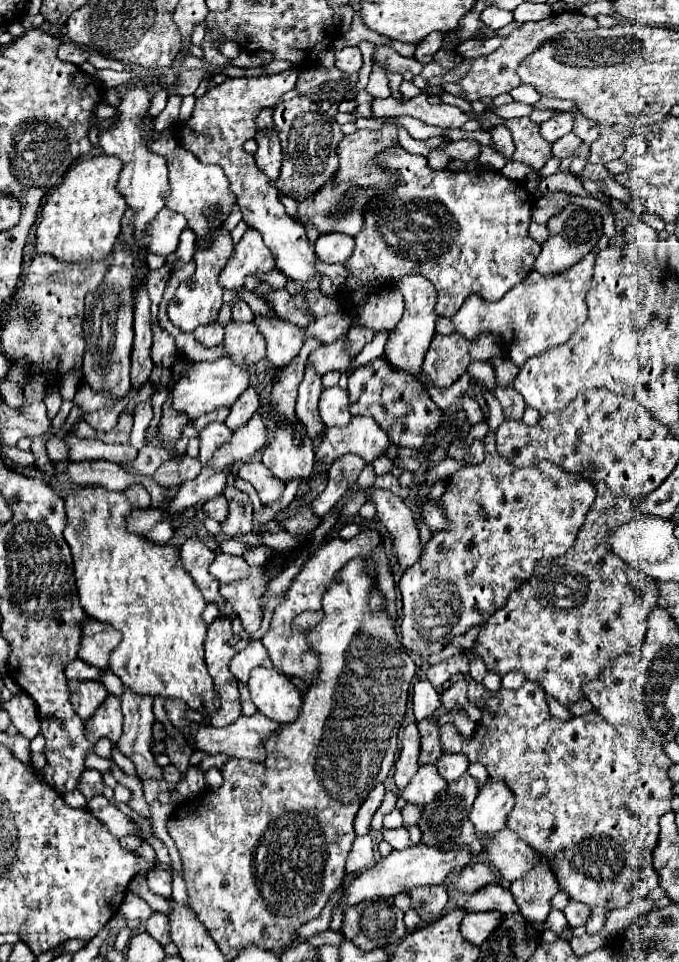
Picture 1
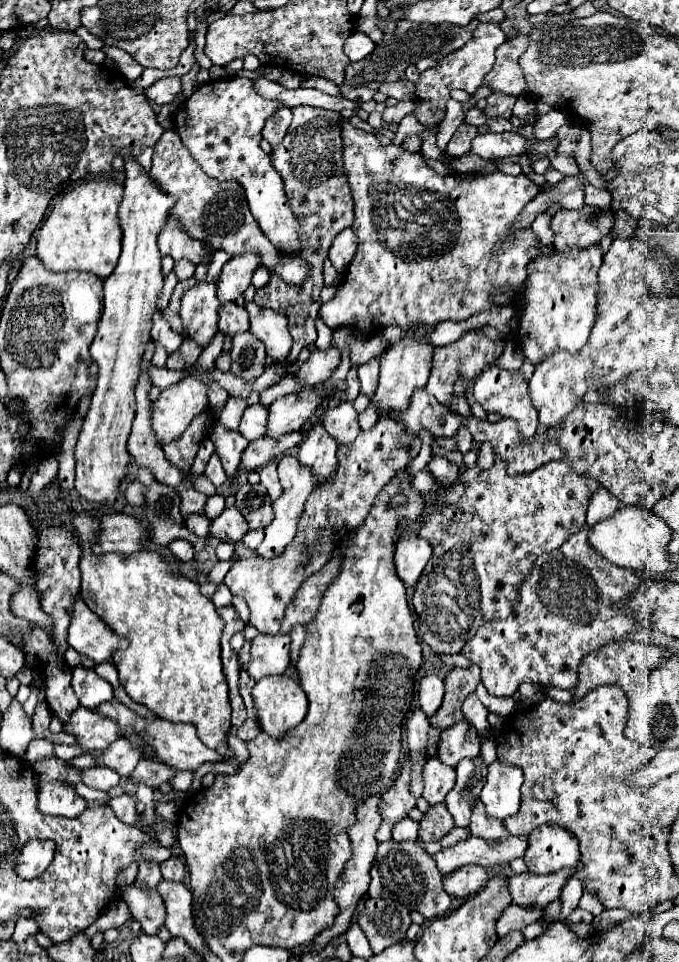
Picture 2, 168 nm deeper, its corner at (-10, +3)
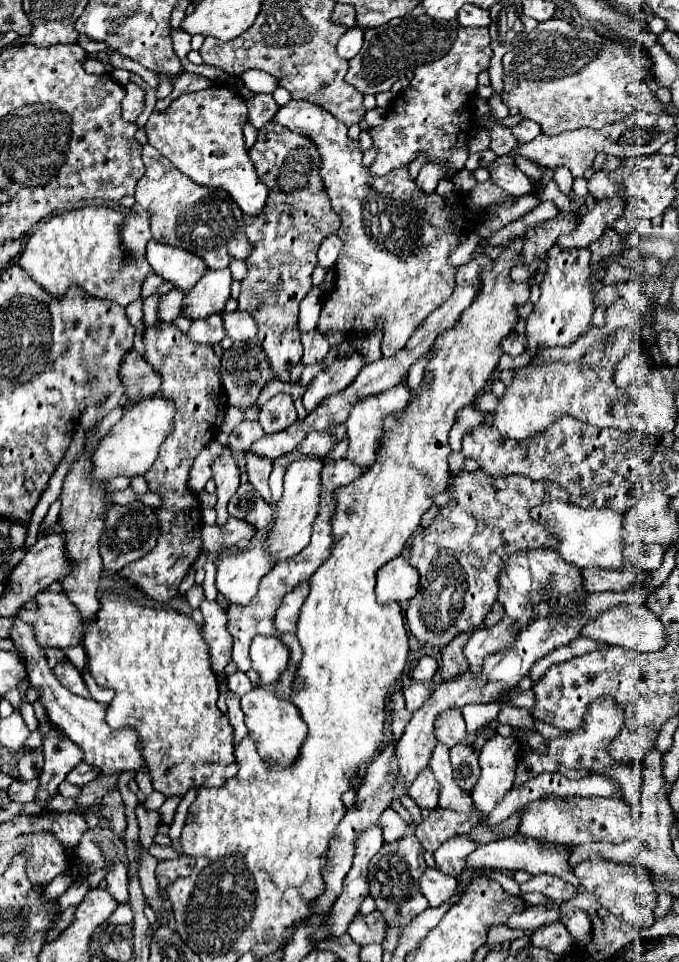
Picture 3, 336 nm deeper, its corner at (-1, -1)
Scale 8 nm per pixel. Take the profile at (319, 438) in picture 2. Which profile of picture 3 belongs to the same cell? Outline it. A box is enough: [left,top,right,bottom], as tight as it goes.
[267,457,323,565]

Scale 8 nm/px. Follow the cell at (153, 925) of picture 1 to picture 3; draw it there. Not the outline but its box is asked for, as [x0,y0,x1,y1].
[105,859,129,903]

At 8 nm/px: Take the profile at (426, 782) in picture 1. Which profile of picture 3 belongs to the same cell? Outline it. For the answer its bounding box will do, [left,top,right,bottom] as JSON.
[409,767,439,809]

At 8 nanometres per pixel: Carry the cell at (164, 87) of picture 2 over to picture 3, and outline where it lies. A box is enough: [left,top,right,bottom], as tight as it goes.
[121,83,145,123]

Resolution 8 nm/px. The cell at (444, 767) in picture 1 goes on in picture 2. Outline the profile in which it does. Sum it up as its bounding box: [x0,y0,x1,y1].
[438,723,480,767]

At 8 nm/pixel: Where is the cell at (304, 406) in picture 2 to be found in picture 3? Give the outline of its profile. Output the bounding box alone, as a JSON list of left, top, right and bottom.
[303,353,365,411]

